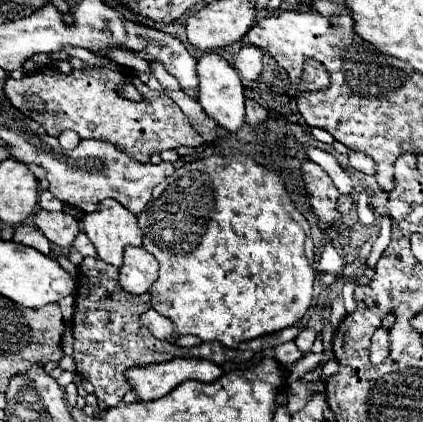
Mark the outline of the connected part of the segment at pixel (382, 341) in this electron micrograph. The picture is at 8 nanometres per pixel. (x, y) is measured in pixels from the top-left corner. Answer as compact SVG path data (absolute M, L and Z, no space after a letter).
M387 317L387 319L383 321L383 327L379 327L379 329L373 333L373 349L371 349L373 353L369 353L373 365L383 363L385 357L389 355L389 337L387 337L387 329L385 329L385 327L389 327L391 323L393 323L393 319Z

